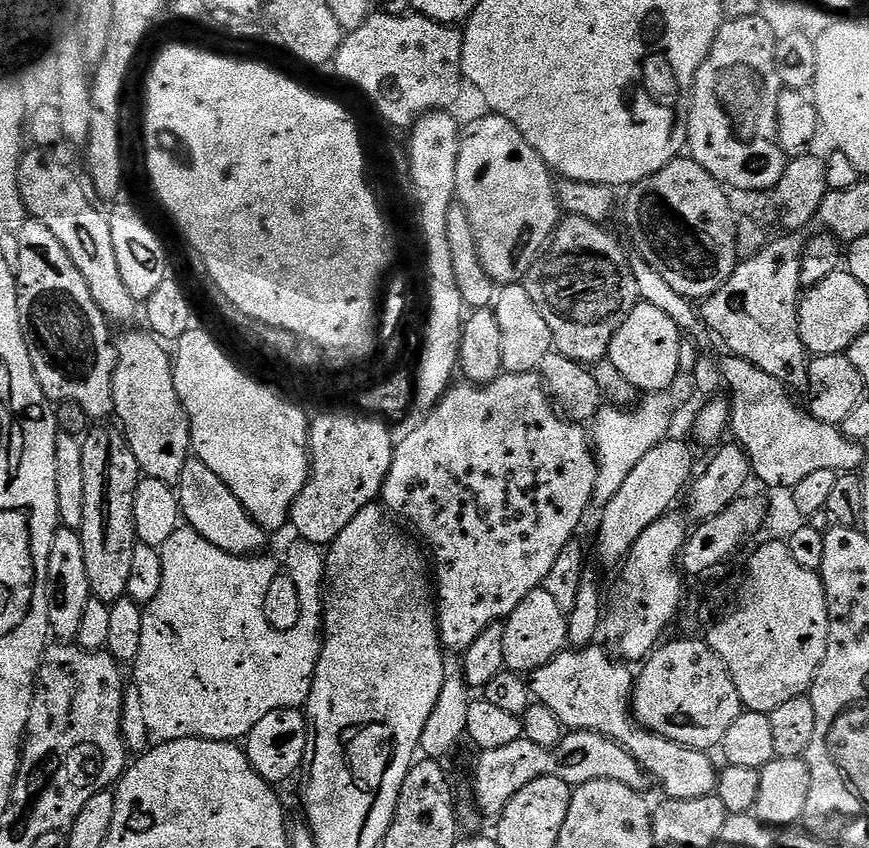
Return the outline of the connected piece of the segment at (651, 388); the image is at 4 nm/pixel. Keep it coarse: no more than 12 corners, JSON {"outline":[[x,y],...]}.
{"outline":[[643,302],[618,326],[607,359],[640,394],[681,375],[682,333]]}

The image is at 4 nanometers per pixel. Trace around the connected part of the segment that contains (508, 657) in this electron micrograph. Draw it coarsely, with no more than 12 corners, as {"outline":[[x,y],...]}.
{"outline":[[531,592],[504,624],[504,667],[537,672],[565,651],[568,618]]}

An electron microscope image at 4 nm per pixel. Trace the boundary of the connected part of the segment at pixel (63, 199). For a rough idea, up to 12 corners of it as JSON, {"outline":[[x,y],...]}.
{"outline":[[51,151],[20,158],[29,217],[82,270],[98,310],[128,324],[108,216]]}

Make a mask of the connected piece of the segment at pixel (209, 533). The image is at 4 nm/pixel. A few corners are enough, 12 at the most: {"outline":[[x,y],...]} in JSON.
{"outline":[[189,458],[175,490],[183,523],[235,556],[264,529],[226,482]]}

